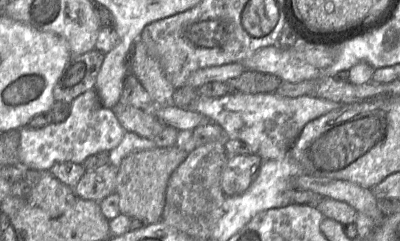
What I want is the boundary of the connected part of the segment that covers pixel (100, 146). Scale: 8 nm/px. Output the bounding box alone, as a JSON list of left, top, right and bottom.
[19,89,125,171]

